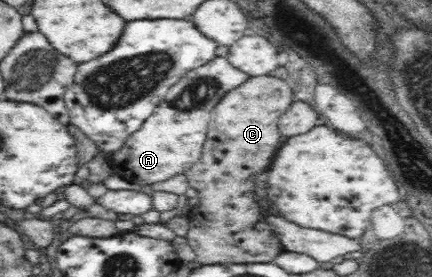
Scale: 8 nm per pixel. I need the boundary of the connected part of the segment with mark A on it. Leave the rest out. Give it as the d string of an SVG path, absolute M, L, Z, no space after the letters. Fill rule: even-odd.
M216 56L193 72L187 72L183 80L178 80L179 84L173 84L175 88L167 91L165 98L141 127L123 140L125 144L108 155L113 172L143 186L184 174L200 159L211 120L209 113L225 92L242 86L247 78L250 76L246 72L235 68L226 57L221 56Z

